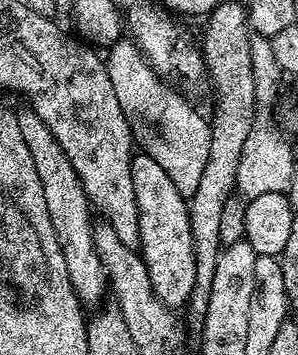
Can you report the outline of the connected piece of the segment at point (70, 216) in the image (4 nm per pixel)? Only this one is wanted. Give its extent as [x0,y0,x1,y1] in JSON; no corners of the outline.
[17,107,108,307]

